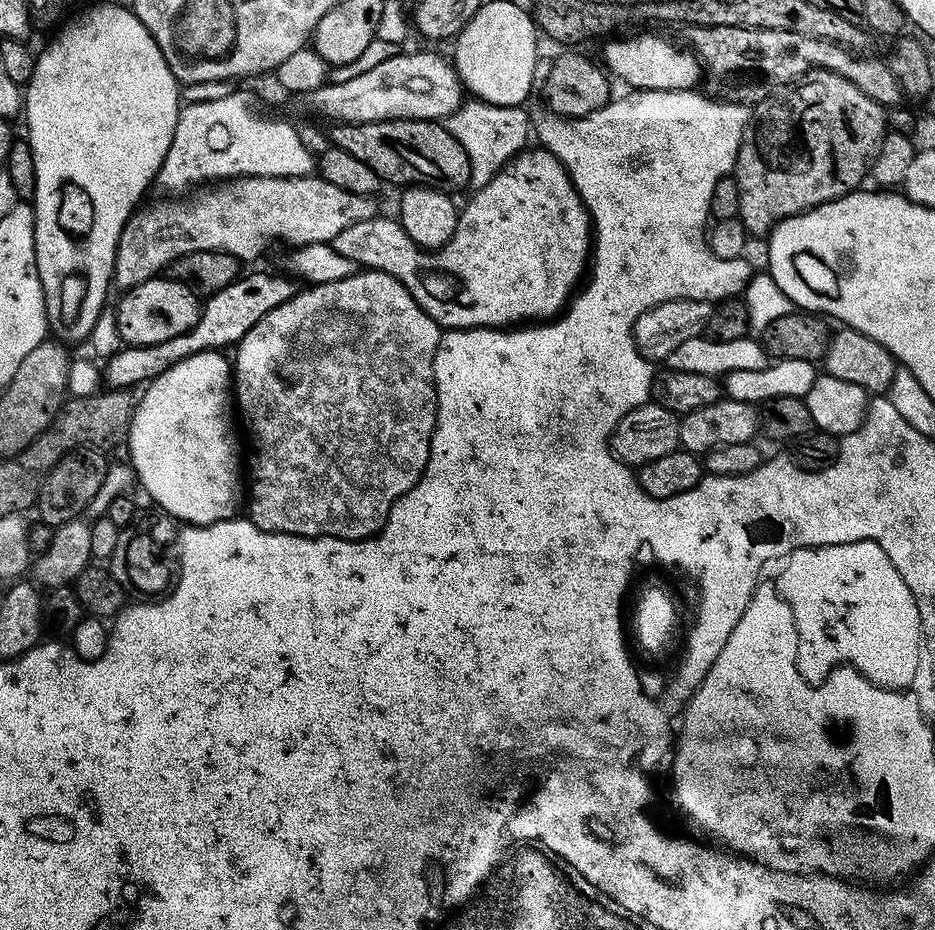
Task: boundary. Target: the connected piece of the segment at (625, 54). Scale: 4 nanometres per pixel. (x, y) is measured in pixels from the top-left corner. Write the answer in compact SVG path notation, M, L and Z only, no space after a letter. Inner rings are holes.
M644 30L641 36L628 36L625 40L609 39L604 48L603 65L613 77L625 80L632 90L646 92L686 92L697 87L702 80L702 65L695 51L679 52L664 36Z

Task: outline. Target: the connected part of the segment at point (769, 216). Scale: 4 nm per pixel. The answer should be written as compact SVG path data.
M813 68L803 78L789 83L787 86L777 87L775 90L777 92L773 96L766 97L756 109L754 107L751 109L748 126L744 129L744 137L736 155L734 175L738 182L738 194L740 195L740 215L738 219L744 223L744 229L752 238L756 238L756 236L767 237L773 227L779 224L780 221L785 220L786 217L807 212L809 208L816 208L819 204L837 200L839 196L845 196L846 193L859 189L863 185L860 183L863 182L864 176L866 180L869 175L872 157L880 149L880 144L890 131L888 112L885 105L879 104L874 98L864 94L854 82L842 78L842 74L837 72L831 72L825 68Z

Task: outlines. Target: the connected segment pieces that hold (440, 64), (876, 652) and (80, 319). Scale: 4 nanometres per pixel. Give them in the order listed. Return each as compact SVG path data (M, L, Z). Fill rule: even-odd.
M408 52L405 56L388 56L365 72L340 80L337 84L327 82L320 88L307 93L308 108L325 116L331 122L361 124L375 120L434 120L443 121L462 103L460 75L456 73L453 61L436 52ZM409 68L416 76L400 76ZM428 68L441 68L444 76L432 72L424 76Z
M860 540L829 547L796 548L785 557L781 566L774 586L794 614L795 629L798 630L796 665L805 681L820 683L833 669L850 664L876 685L896 691L911 687L918 656L918 618L914 598L880 544Z
M100 4L89 12L84 12L73 24L65 23L60 33L48 44L48 49L37 55L34 74L26 86L23 119L28 119L26 139L34 154L34 170L36 171L36 194L34 197L34 258L38 266L38 282L42 282L42 294L46 306L48 330L53 337L65 345L73 346L79 340L87 341L90 335L90 316L88 320L88 292L104 292L114 284L116 271L116 247L120 235L132 213L137 211L144 191L159 177L160 167L170 150L170 142L174 142L174 130L178 126L178 118L182 107L180 100L181 85L174 78L170 66L166 66L166 58L162 58L162 50L158 50L158 42L142 26L131 7L120 4Z

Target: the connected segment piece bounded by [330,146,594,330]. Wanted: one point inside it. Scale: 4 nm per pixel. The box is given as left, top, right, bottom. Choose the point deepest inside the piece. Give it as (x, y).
(520, 245)

